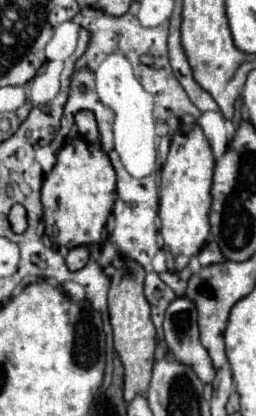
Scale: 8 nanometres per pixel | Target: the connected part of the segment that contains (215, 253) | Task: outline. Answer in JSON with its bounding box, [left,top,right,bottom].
[199,241,225,267]

